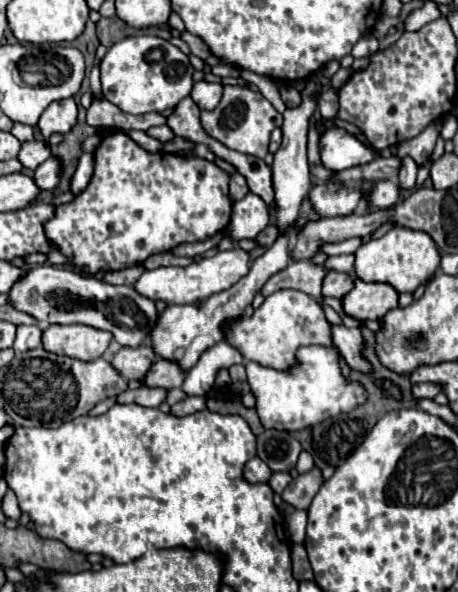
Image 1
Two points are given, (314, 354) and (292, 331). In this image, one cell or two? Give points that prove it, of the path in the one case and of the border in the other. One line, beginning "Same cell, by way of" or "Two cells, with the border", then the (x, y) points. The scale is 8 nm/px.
Two cells, with the border (245, 362), (256, 361), (271, 369), (290, 371), (299, 366), (297, 351), (301, 347), (322, 345), (335, 348)

